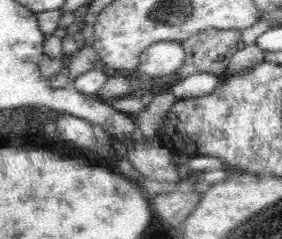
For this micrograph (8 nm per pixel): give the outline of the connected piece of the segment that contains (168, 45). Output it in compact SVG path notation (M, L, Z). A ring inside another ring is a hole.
M157 41L140 55L136 71L149 77L167 77L178 72L185 59L185 50L177 41Z

